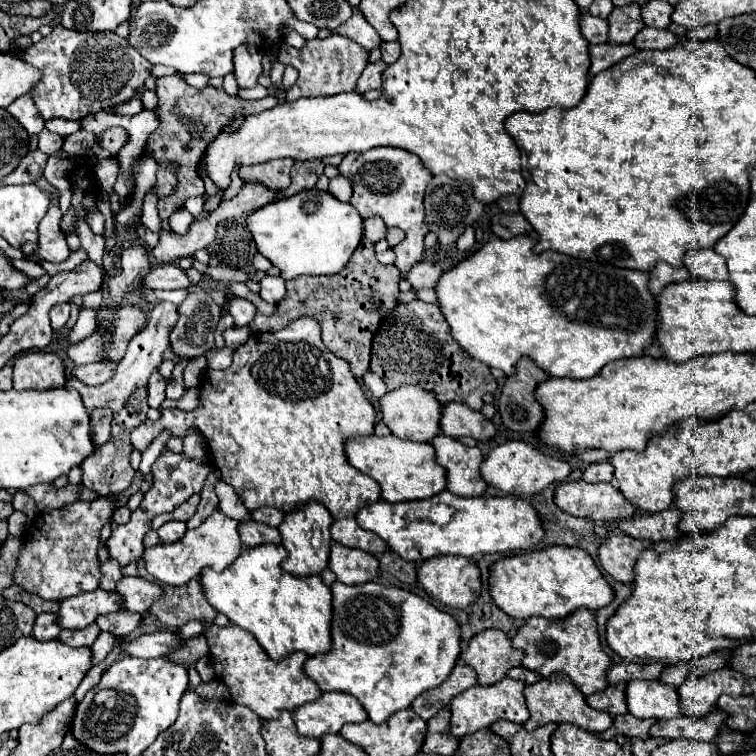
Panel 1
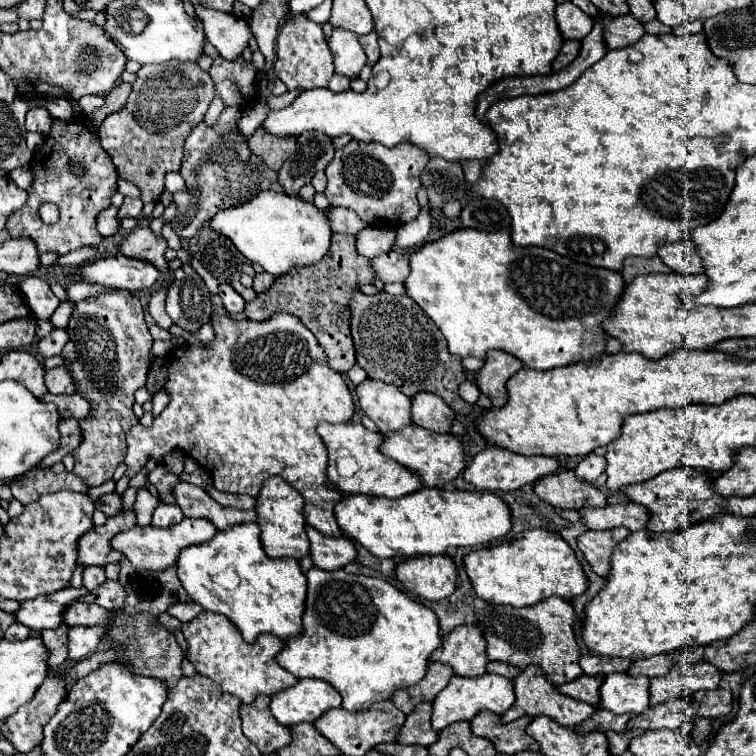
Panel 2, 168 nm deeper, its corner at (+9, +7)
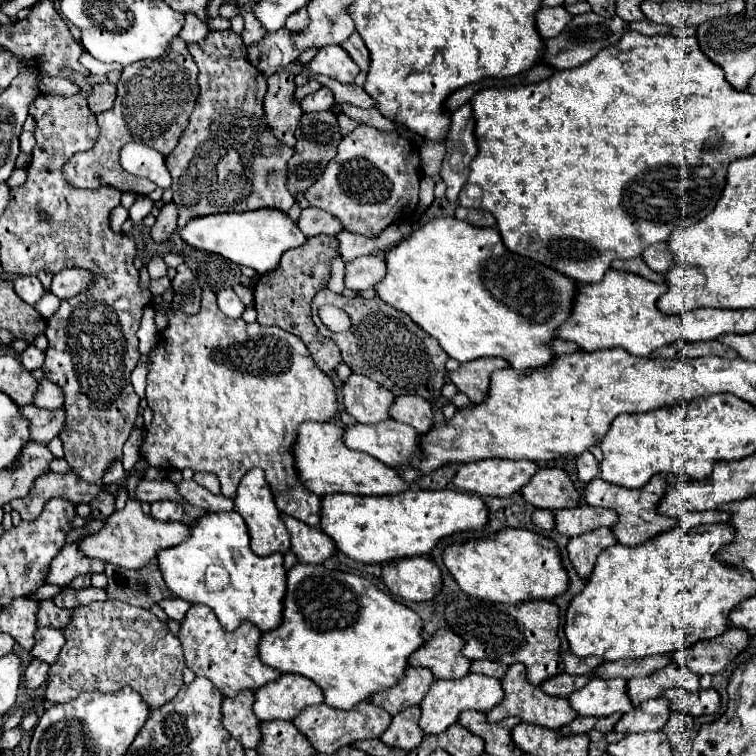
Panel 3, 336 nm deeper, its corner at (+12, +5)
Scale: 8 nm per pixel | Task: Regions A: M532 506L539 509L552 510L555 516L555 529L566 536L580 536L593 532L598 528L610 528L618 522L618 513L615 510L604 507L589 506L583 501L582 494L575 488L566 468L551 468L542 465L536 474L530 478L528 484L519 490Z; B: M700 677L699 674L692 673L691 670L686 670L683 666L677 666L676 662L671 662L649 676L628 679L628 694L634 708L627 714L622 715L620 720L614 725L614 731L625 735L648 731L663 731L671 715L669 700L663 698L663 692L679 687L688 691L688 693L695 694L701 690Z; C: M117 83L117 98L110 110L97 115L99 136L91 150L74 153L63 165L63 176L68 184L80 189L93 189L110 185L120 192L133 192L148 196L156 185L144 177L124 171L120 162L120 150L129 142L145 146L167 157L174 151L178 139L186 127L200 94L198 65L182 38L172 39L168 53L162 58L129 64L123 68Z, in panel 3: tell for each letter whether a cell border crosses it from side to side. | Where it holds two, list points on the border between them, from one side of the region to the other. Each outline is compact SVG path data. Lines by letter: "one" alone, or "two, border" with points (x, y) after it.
A: two, border (583, 502), (576, 506), (553, 511)
B: two, border (662, 697), (646, 699), (634, 707)
C: one

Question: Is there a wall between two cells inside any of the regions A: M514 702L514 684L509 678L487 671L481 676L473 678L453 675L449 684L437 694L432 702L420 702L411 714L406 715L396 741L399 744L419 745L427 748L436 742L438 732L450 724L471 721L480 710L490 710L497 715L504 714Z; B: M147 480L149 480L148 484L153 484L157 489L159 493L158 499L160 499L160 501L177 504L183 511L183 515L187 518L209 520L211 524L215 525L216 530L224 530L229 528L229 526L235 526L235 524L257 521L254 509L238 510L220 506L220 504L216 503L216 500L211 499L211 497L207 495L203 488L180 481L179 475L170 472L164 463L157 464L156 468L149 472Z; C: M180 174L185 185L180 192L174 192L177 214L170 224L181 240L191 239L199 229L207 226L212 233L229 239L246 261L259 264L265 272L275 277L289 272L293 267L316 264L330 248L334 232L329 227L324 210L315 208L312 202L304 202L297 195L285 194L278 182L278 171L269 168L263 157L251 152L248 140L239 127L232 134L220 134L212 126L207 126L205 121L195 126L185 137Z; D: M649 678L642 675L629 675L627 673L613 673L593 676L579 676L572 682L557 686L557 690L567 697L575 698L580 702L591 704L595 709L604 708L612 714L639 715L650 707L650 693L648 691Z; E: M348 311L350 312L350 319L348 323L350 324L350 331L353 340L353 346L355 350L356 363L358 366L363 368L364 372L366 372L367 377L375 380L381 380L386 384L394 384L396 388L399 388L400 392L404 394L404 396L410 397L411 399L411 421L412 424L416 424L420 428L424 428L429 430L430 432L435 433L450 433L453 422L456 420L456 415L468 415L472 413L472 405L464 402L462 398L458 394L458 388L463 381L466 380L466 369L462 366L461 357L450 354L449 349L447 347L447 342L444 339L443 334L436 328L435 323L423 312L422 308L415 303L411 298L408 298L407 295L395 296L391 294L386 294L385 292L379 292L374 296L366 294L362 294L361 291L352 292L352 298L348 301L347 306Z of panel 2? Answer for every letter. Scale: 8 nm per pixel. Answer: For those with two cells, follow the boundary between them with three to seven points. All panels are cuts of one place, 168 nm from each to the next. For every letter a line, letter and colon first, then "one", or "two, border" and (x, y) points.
A: two, border (432, 702), (429, 723), (437, 733)
B: two, border (179, 480), (171, 487), (171, 496), (176, 503)
C: two, border (282, 191), (260, 191), (244, 203), (221, 209), (206, 223), (207, 225)
D: two, border (605, 676), (598, 688), (598, 706)
E: two, border (410, 397), (420, 391), (429, 391), (432, 394), (438, 395), (456, 414)

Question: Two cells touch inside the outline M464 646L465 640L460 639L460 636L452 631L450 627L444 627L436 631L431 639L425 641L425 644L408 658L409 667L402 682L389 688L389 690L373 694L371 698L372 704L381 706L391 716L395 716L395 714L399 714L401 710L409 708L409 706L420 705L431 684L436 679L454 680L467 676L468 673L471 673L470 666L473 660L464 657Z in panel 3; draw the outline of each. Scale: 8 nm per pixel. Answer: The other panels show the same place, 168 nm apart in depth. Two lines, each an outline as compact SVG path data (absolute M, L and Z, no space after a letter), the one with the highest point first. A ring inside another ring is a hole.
M444 627L408 658L409 666L429 668L436 679L460 679L471 673L473 662L464 657L464 646L465 640L450 627Z
M409 666L402 682L389 690L373 694L371 702L395 716L409 706L420 705L435 680L429 668Z

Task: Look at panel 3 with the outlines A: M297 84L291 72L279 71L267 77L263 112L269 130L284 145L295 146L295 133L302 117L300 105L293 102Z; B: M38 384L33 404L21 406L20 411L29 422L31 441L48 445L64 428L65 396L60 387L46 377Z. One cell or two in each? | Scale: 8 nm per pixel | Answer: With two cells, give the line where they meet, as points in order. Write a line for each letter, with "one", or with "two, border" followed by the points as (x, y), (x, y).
A: one
B: two, border (32, 404), (48, 409), (62, 408)

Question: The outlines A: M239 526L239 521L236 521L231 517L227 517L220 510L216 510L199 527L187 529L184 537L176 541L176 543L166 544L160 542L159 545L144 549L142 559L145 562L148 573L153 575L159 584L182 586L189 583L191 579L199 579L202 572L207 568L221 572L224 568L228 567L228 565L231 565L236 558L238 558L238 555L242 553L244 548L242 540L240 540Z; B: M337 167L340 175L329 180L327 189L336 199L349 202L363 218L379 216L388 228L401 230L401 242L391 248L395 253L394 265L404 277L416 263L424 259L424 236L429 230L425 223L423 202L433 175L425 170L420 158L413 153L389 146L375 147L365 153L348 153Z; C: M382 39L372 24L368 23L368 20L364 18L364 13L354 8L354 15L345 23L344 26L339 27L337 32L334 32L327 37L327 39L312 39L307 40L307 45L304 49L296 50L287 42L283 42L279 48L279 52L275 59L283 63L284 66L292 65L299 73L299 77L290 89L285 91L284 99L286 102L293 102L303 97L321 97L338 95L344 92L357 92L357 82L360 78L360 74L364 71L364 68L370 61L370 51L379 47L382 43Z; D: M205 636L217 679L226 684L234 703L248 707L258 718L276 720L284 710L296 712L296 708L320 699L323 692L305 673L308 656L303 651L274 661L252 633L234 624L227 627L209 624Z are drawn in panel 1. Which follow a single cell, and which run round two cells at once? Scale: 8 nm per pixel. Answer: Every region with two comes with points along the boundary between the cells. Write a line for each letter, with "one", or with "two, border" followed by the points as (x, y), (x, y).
A: one
B: two, border (340, 175), (345, 176), (352, 184), (352, 194), (349, 201)
C: two, border (337, 32), (355, 40), (369, 51)
D: one

